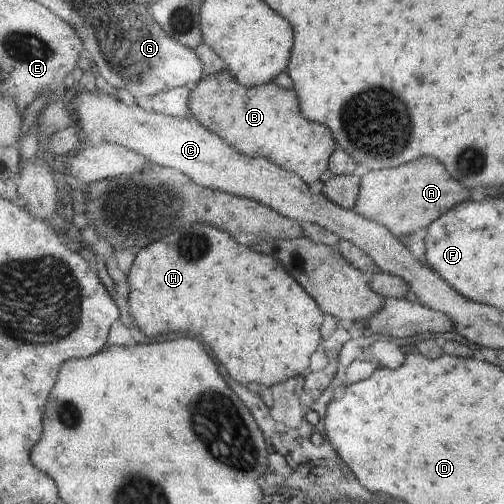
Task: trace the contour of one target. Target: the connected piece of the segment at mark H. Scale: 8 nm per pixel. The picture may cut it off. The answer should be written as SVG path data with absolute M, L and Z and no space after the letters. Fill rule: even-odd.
M210 224L177 228L167 238L147 246L137 254L127 279L131 285L131 314L145 336L153 338L169 332L203 336L215 350L219 362L242 384L272 387L306 375L310 372L312 356L324 341L322 326L326 314L307 289L297 284L277 260L271 262L271 256L239 244L231 233Z

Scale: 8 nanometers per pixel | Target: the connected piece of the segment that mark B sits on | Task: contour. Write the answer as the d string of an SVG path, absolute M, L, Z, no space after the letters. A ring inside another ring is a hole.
M224 70L206 76L196 84L191 90L189 106L191 116L245 156L268 158L281 168L302 177L308 185L319 182L321 176L330 170L330 158L338 147L334 132L303 116L295 89L281 88L275 82L247 87L239 84L231 72Z

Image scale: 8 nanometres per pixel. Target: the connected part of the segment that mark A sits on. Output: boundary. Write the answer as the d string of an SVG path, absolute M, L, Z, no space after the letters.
M425 156L423 160L405 164L401 168L372 170L364 174L358 204L353 212L385 225L396 237L411 236L412 232L428 228L442 214L469 198L470 188L455 180L437 158Z

